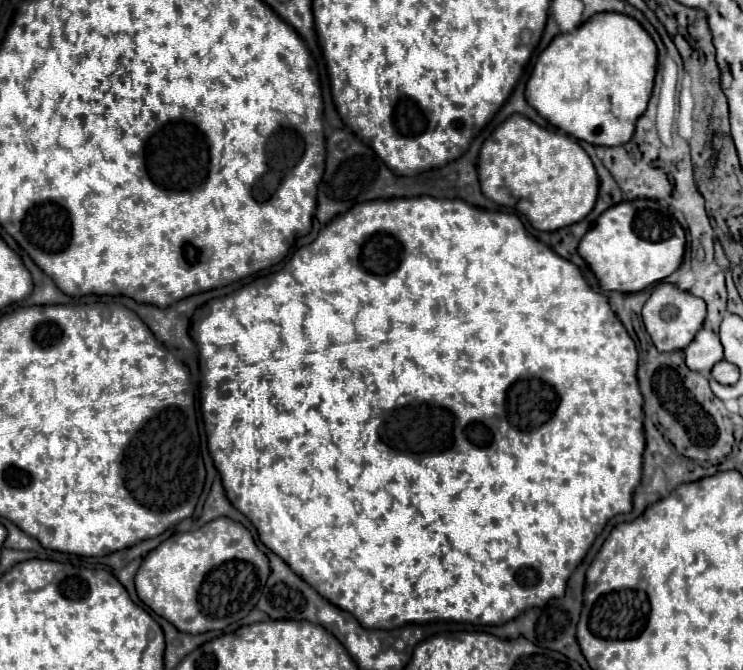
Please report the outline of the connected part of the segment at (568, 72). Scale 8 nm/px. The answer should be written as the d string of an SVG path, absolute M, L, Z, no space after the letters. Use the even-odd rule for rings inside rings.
M598 13L576 31L554 37L552 43L540 53L526 85L526 101L550 125L576 139L604 147L624 145L630 141L638 117L646 111L656 75L656 55L658 49L652 37L638 21L620 13Z

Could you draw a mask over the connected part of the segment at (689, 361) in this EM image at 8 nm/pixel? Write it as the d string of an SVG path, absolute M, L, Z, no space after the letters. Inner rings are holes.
M700 329L684 353L686 353L686 365L700 373L712 369L714 363L722 359L722 345L712 329Z

